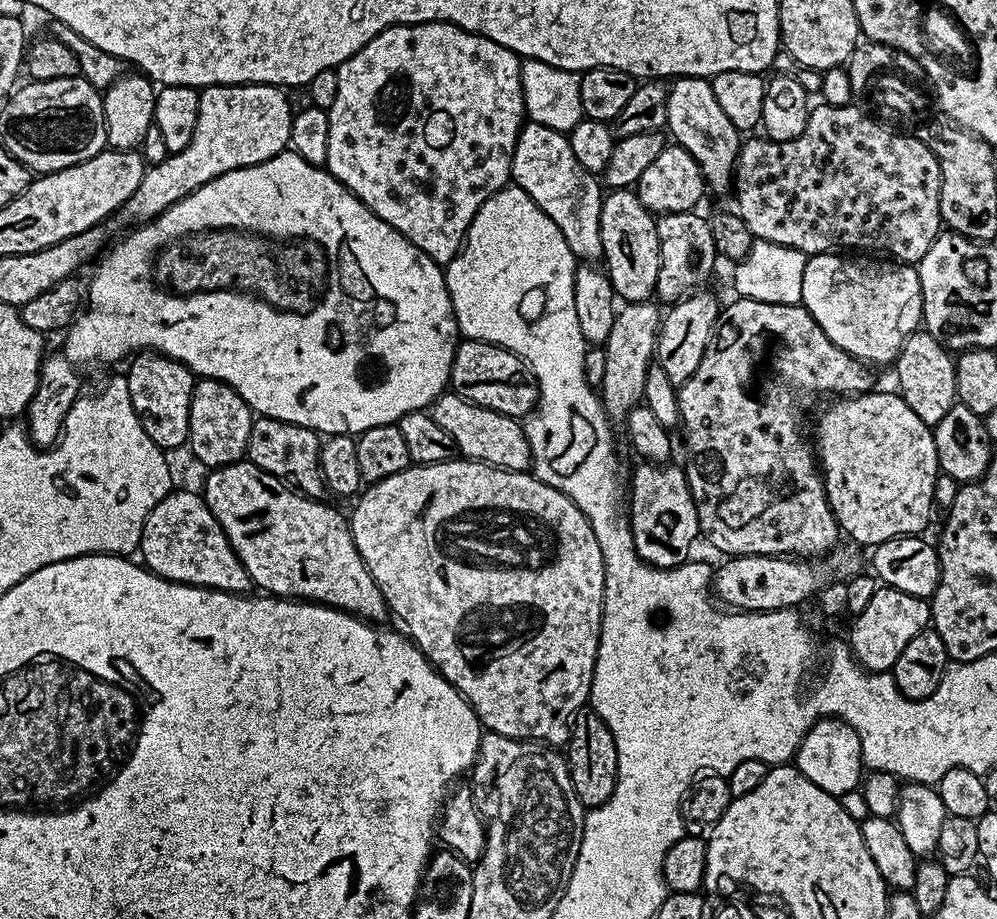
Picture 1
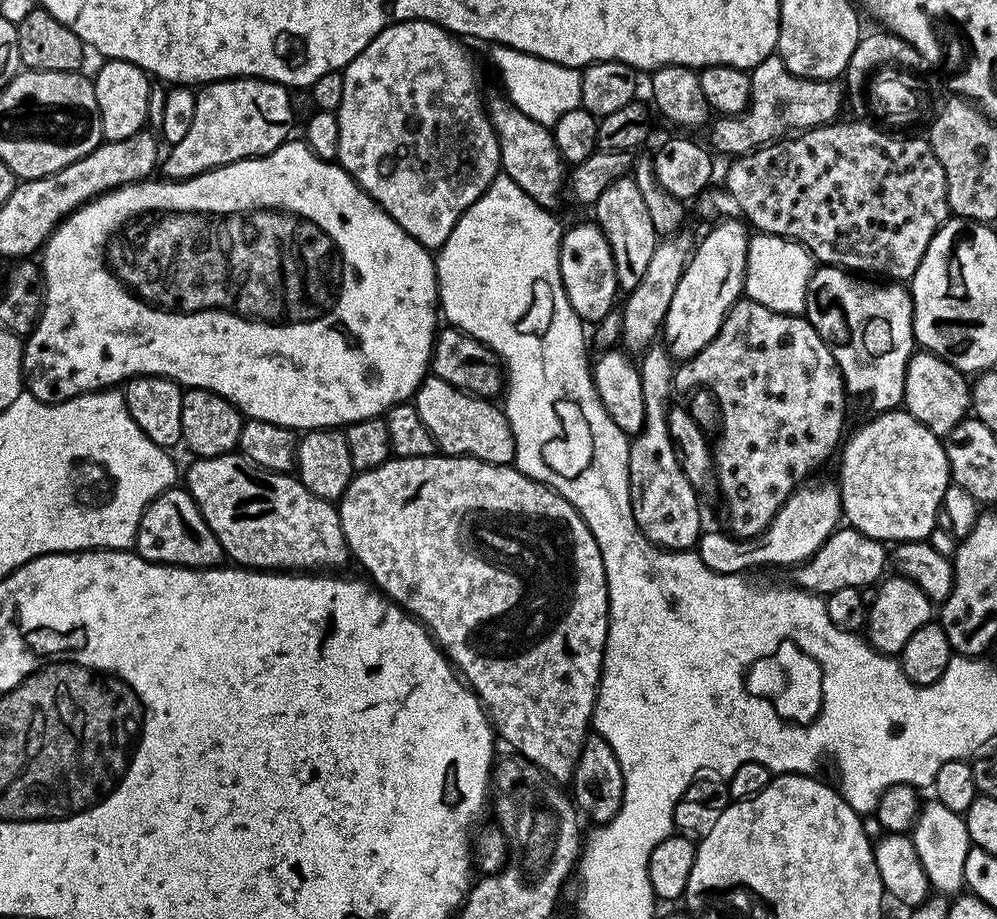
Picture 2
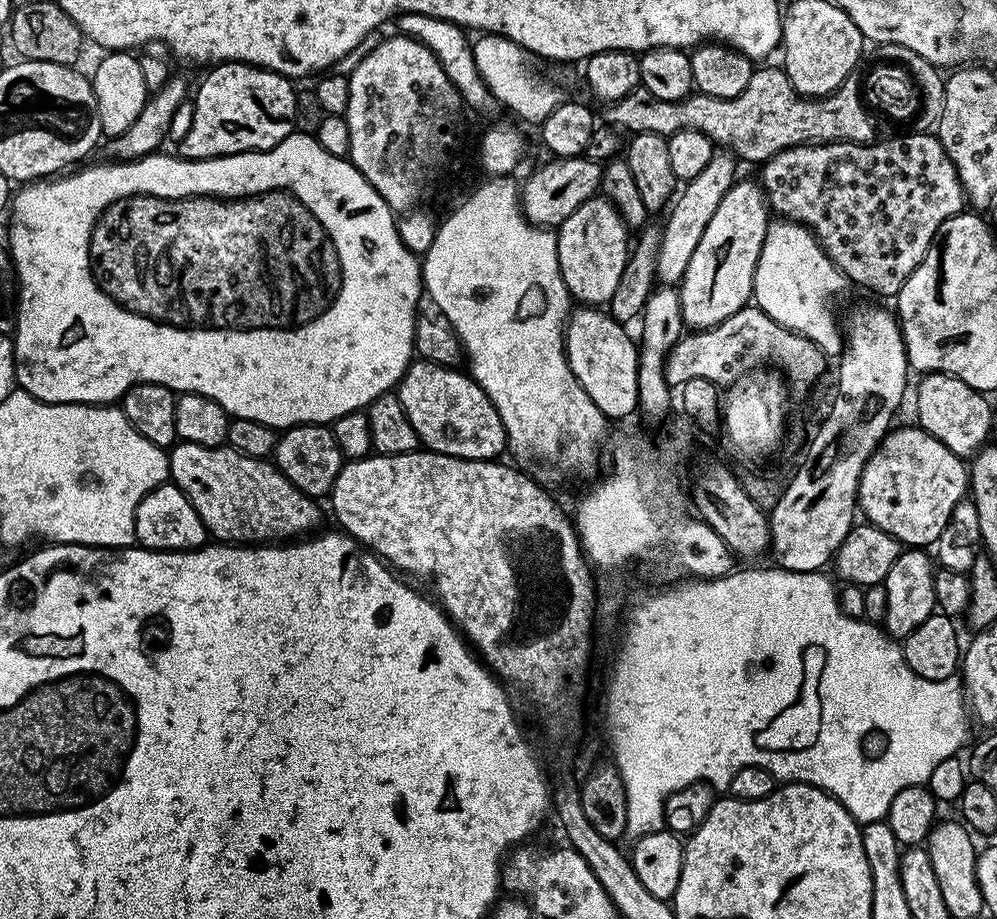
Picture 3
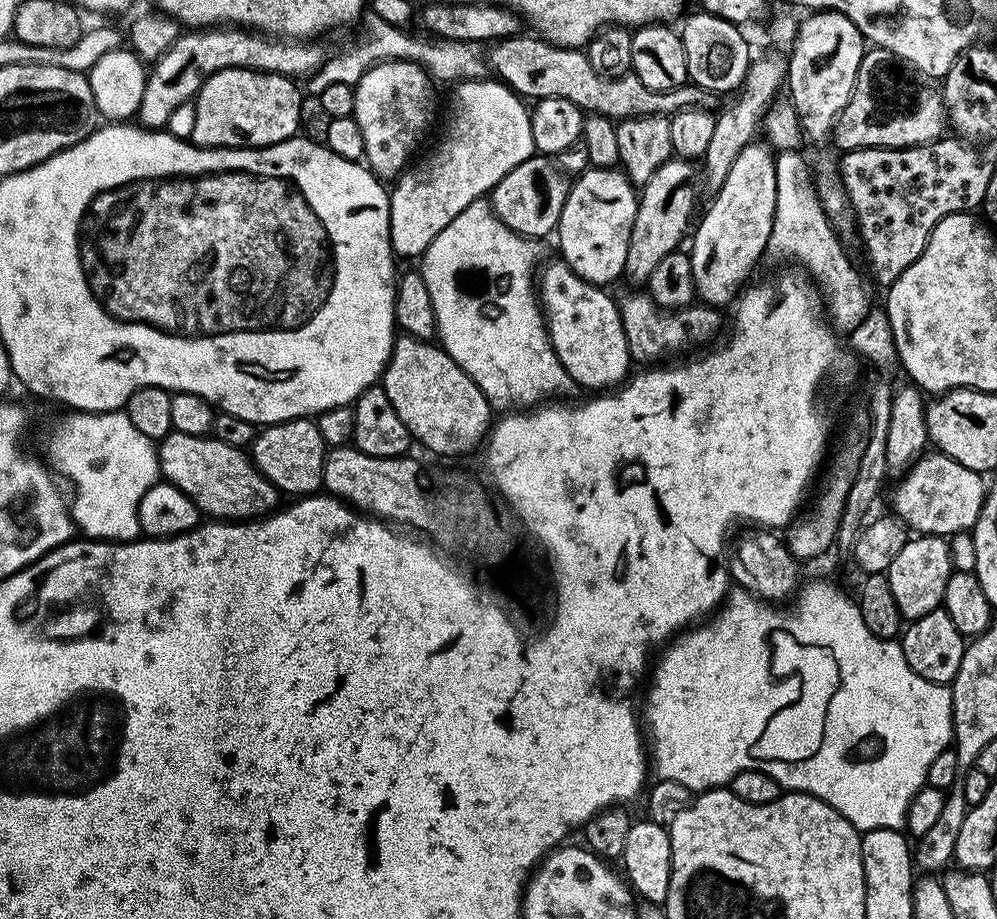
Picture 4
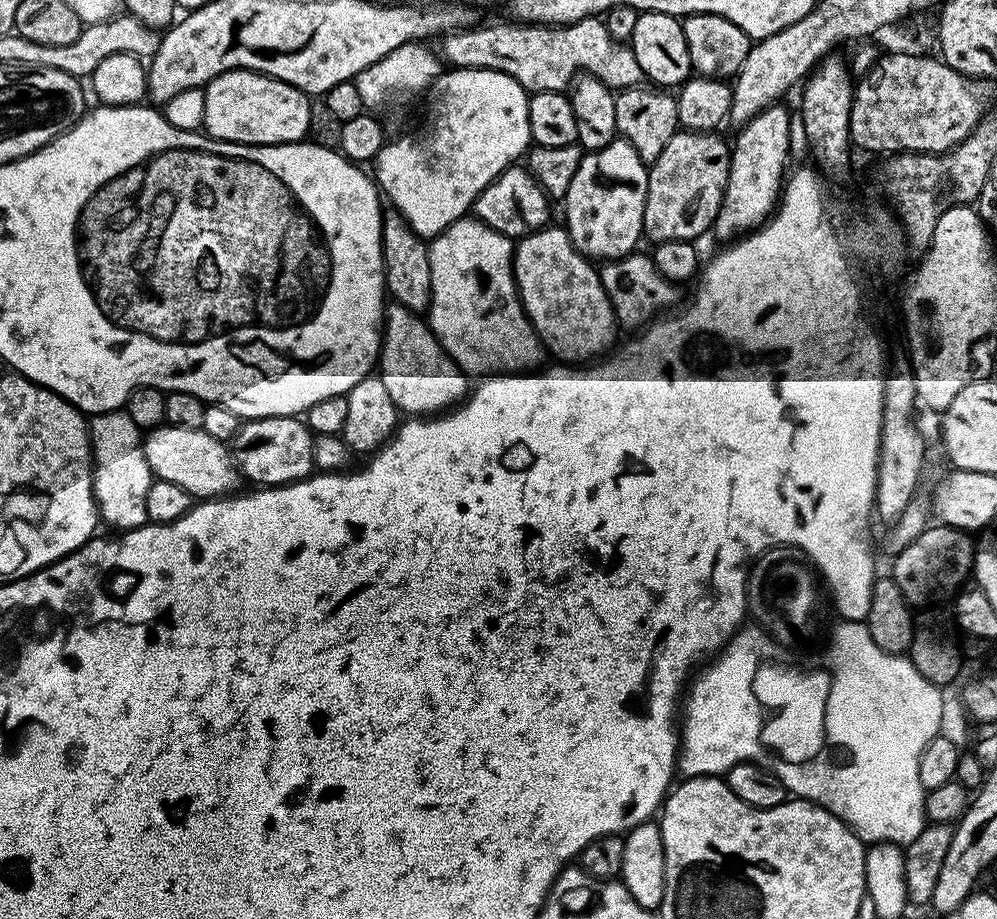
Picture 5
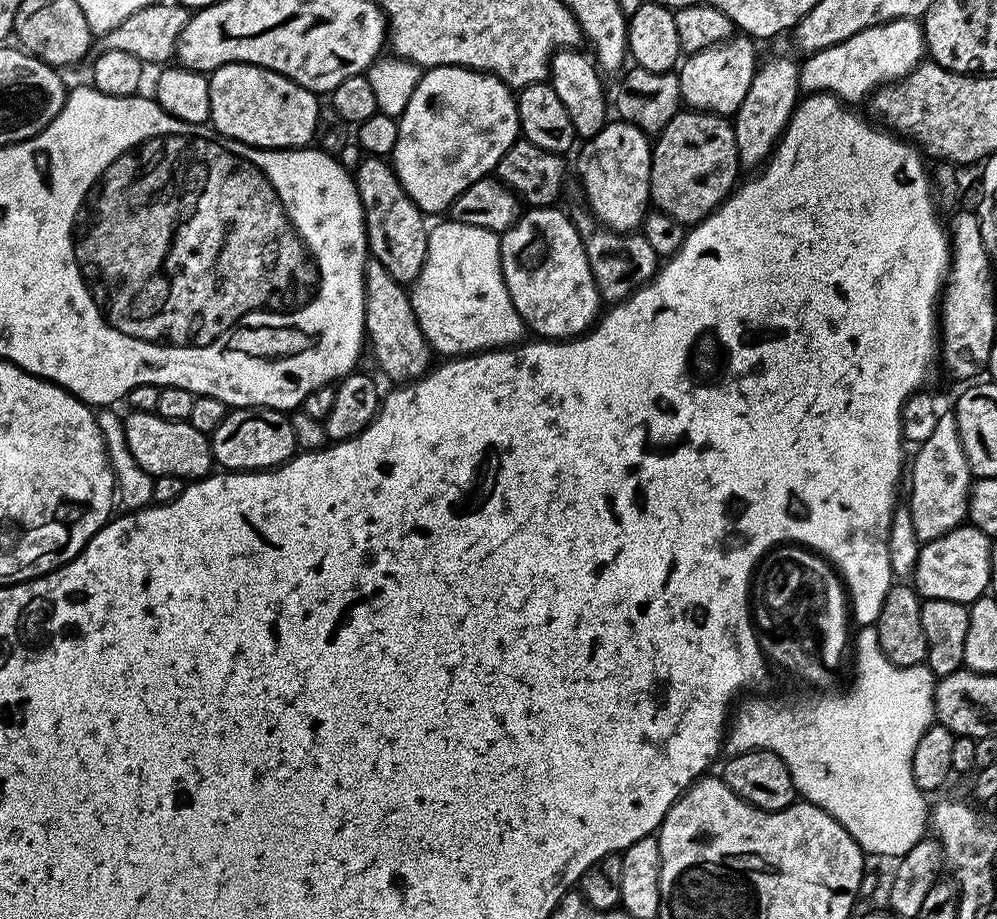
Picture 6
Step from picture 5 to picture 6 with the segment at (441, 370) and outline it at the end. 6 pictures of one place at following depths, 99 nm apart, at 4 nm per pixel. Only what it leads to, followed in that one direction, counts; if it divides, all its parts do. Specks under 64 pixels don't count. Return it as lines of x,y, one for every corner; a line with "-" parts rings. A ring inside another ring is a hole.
369,259
364,267
364,330
370,352
372,348
376,355
377,366
393,380
393,385
410,384
429,371
434,353
418,326
409,289
394,282
393,276
382,267
382,262
373,259

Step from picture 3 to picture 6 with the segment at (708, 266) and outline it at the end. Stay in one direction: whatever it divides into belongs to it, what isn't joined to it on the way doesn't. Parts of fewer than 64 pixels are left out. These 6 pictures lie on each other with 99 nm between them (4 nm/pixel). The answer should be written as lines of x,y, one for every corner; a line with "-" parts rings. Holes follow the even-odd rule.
772,56
757,67
754,78
750,82
750,90
746,90
746,98
742,98
742,106
734,113
732,126
734,138
737,139
737,150
740,163
745,169
756,170
771,156
780,136
786,130
792,113
795,112
802,93
799,88
800,64
788,56

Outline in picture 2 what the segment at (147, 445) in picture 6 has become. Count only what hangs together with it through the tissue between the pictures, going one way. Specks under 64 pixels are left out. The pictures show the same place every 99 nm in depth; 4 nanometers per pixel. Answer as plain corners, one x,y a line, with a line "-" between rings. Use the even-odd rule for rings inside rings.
243,454
206,456
191,462
186,491
194,498
202,518
206,518
206,526
214,530
214,538
224,547
224,555
229,561
257,570
316,574
321,570
340,570
350,560
337,505
310,494
295,475
271,472

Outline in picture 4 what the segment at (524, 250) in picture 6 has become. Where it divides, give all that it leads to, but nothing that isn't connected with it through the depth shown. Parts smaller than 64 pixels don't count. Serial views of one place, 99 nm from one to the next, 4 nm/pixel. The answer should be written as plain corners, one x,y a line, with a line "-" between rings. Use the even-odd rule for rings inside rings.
560,258
545,263
538,272
538,299
544,313
544,323
548,325
548,337
562,362
562,366
570,374
573,385
592,390
612,390
625,383
629,375
628,343
620,317
620,305
607,296
605,289
599,284
591,284
570,268

